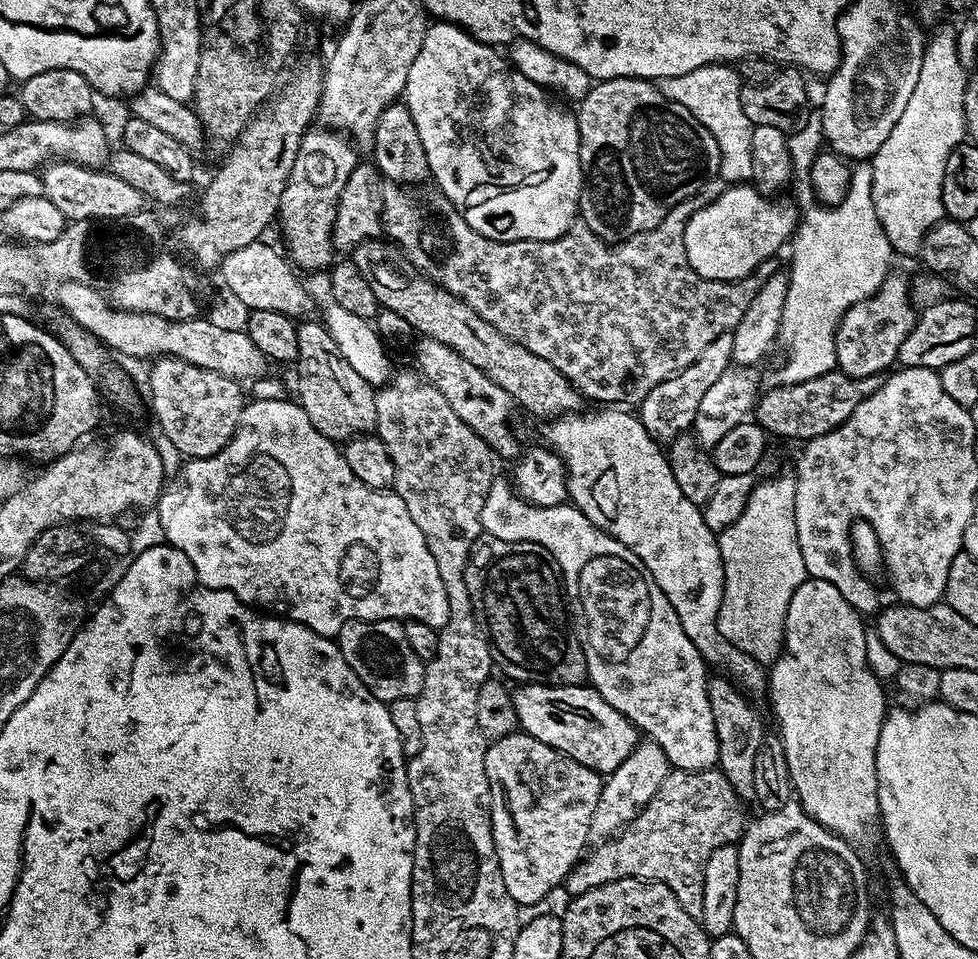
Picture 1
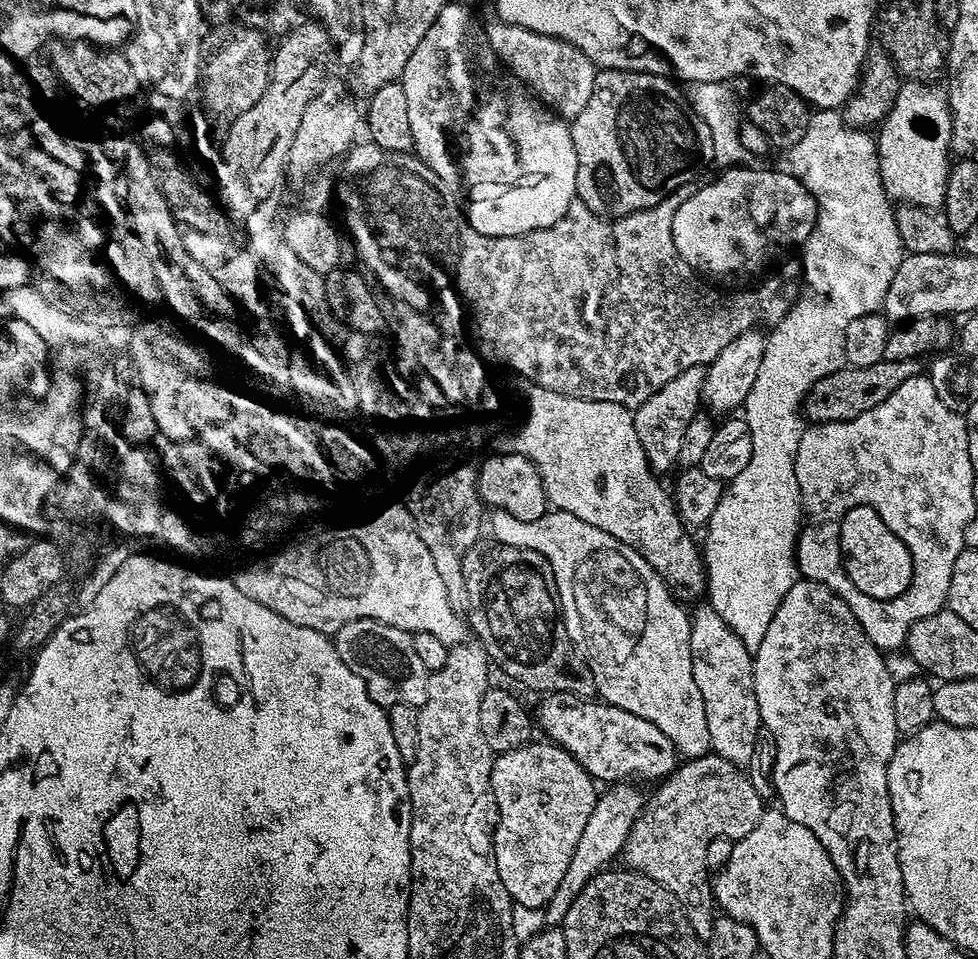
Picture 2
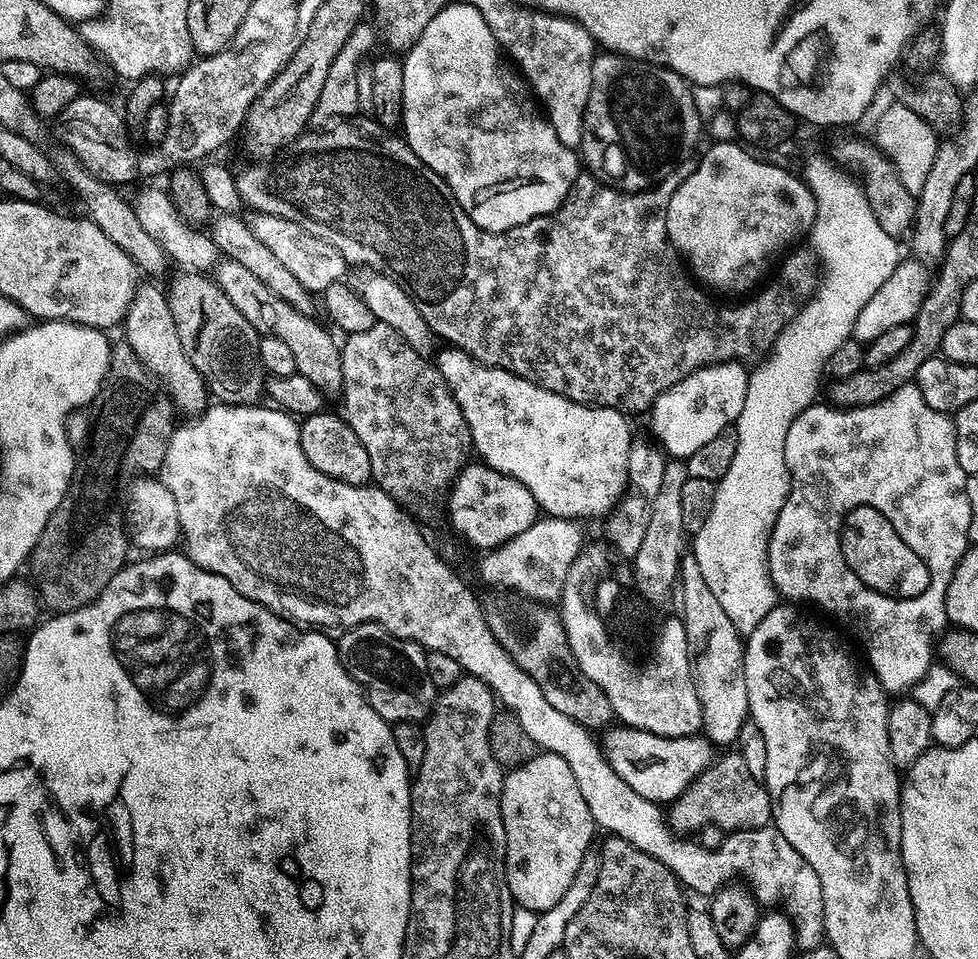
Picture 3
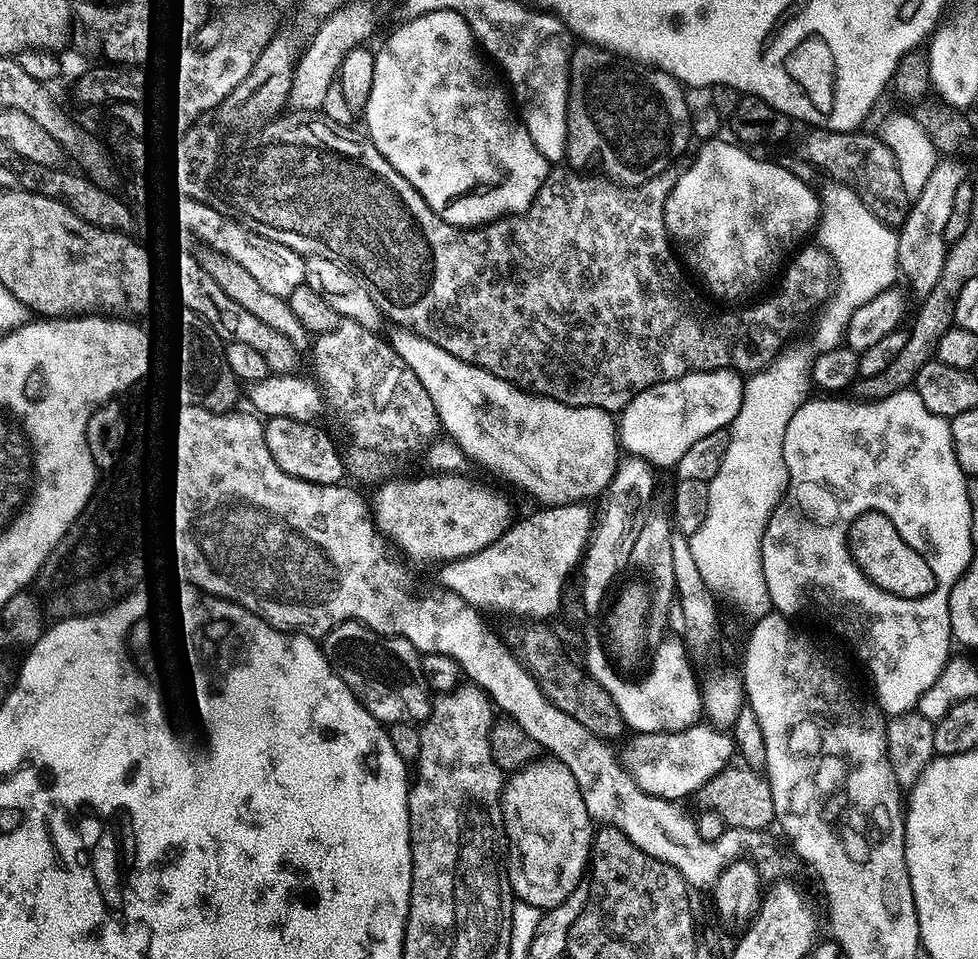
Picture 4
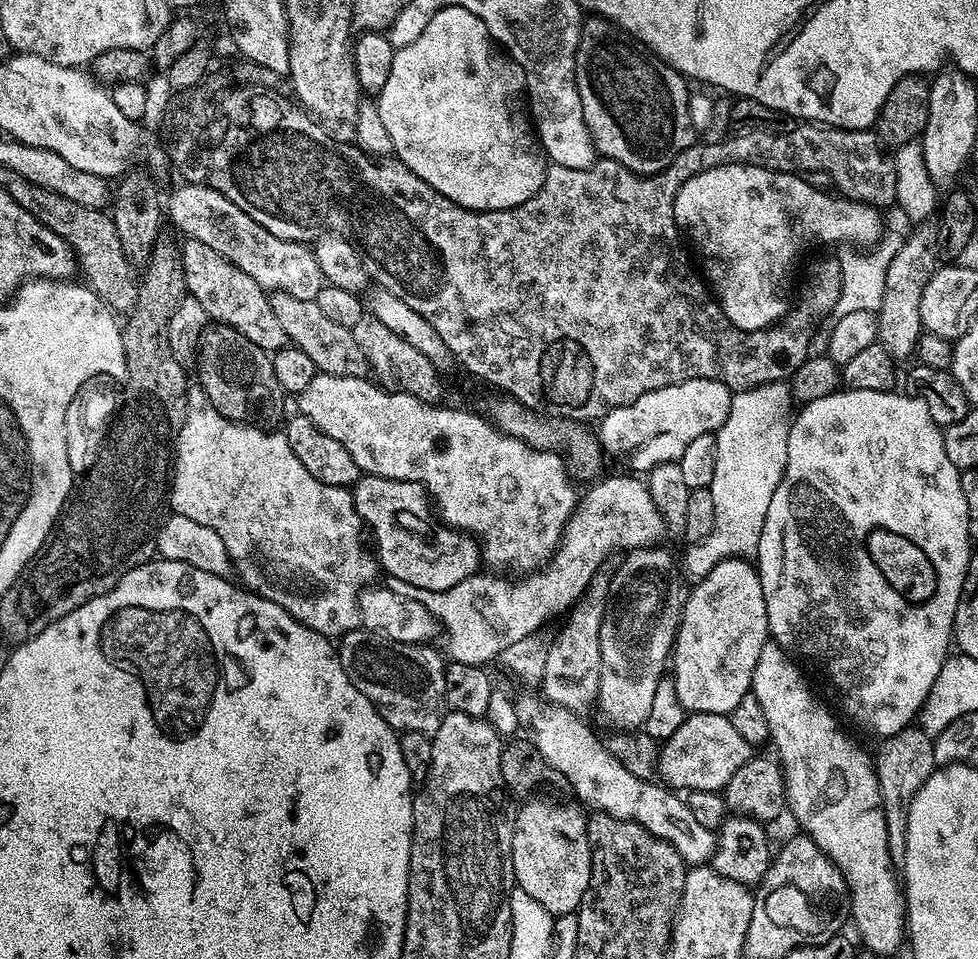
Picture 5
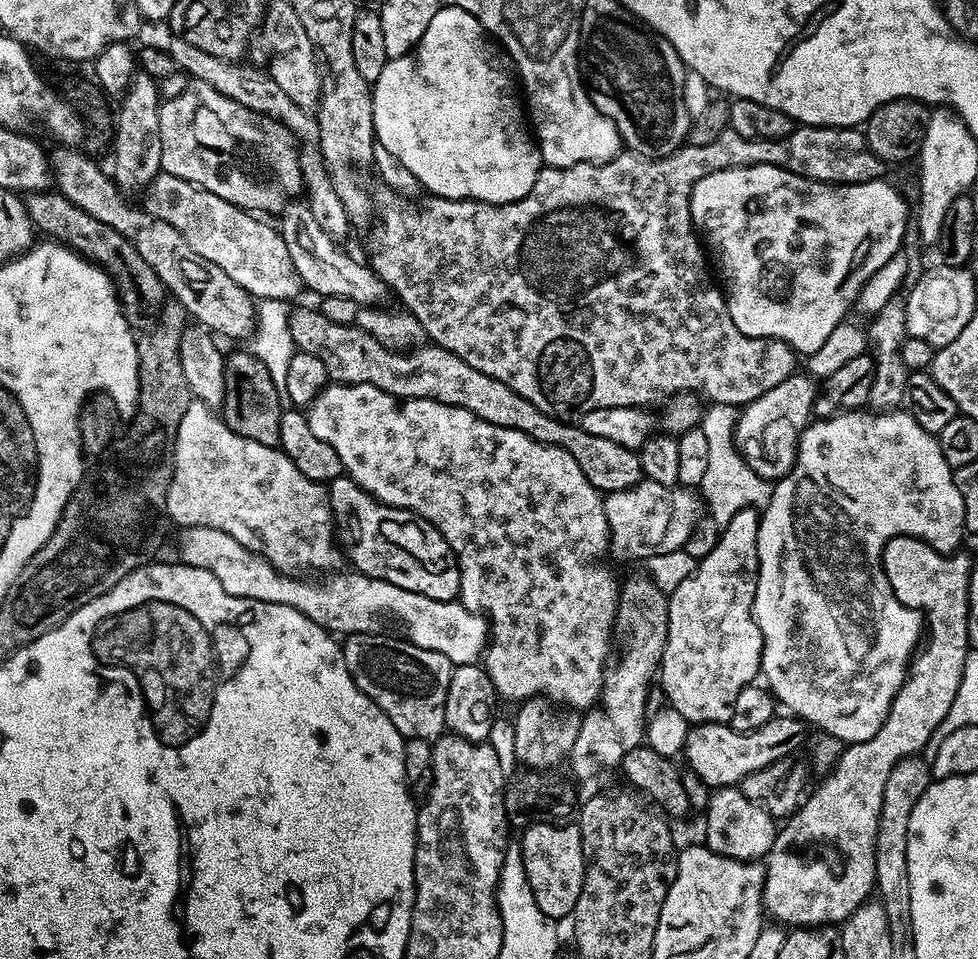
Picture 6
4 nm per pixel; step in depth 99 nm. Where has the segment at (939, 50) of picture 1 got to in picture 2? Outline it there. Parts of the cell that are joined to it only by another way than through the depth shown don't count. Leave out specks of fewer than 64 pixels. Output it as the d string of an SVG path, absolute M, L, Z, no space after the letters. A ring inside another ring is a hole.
M908 82L901 87L894 106L879 125L876 151L880 153L880 177L889 200L919 208L939 209L944 202L950 167L948 156L952 152L952 115L945 89L935 88L934 85L932 82Z

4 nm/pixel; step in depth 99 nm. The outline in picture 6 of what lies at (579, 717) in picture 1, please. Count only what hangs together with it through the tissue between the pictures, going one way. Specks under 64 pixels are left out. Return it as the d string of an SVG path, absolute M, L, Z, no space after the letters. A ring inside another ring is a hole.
M791 714L777 715L766 722L766 726L758 726L753 732L734 730L731 723L693 724L688 729L682 760L710 789L727 788L739 785L746 774L754 774L754 770L778 762L778 758L799 753L808 732L809 725Z

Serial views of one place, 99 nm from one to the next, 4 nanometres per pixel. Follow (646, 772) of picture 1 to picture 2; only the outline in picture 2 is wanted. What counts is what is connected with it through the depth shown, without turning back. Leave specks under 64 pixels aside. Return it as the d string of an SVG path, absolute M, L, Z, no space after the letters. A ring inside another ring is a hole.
M616 782L599 793L594 806L594 814L586 822L586 830L582 830L582 838L578 838L578 846L574 846L574 858L570 858L570 866L566 866L566 875L558 882L558 890L554 890L554 898L543 909L544 922L548 926L563 925L566 910L582 894L582 890L599 872L605 871L612 859L619 857L624 850L624 843L634 826L634 822L644 810L645 793L640 793L632 782Z

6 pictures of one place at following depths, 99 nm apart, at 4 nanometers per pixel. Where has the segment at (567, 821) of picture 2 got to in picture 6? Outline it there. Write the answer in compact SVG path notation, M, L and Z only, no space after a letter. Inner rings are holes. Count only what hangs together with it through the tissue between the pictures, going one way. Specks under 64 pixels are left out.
M533 822L523 829L524 837L518 841L526 878L534 890L534 902L538 902L538 910L542 910L542 914L557 922L563 921L563 916L564 919L571 917L584 881L584 855L579 827L564 827L568 826L556 822Z

